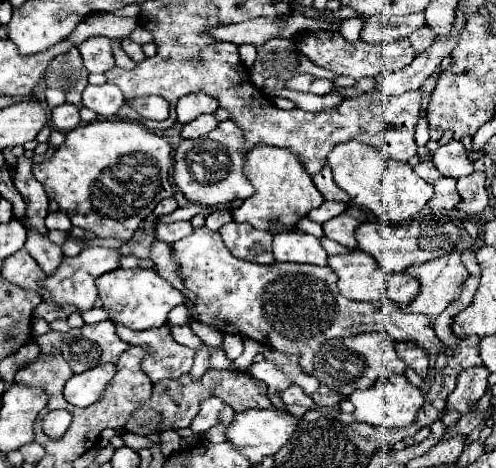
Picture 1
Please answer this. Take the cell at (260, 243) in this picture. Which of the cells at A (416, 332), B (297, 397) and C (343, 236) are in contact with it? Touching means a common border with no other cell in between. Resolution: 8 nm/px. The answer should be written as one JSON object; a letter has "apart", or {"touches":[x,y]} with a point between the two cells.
{"A":{"touches":[240,257]},"B":"apart","C":"apart"}

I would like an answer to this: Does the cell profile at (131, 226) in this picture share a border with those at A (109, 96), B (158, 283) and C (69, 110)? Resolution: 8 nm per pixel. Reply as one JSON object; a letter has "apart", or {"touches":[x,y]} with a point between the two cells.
{"A":{"touches":[106,119]},"B":"apart","C":{"touches":[74,128]}}

